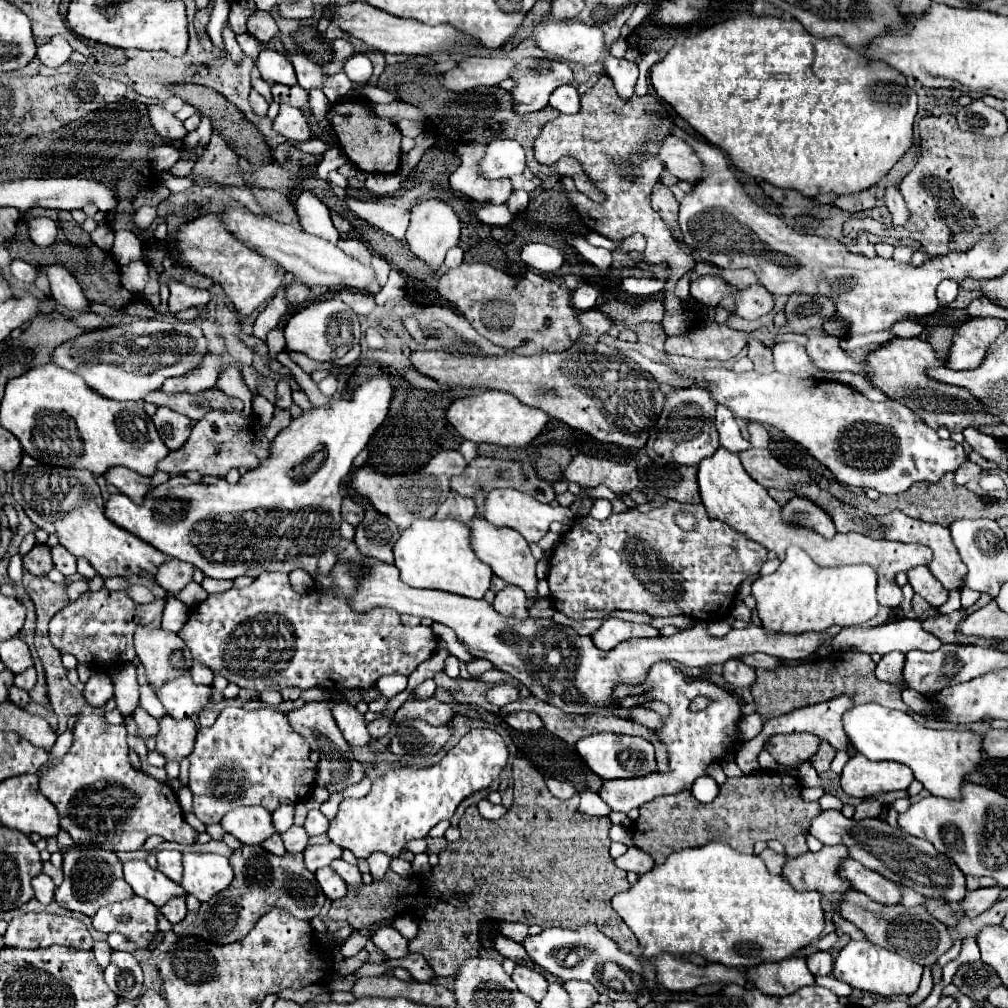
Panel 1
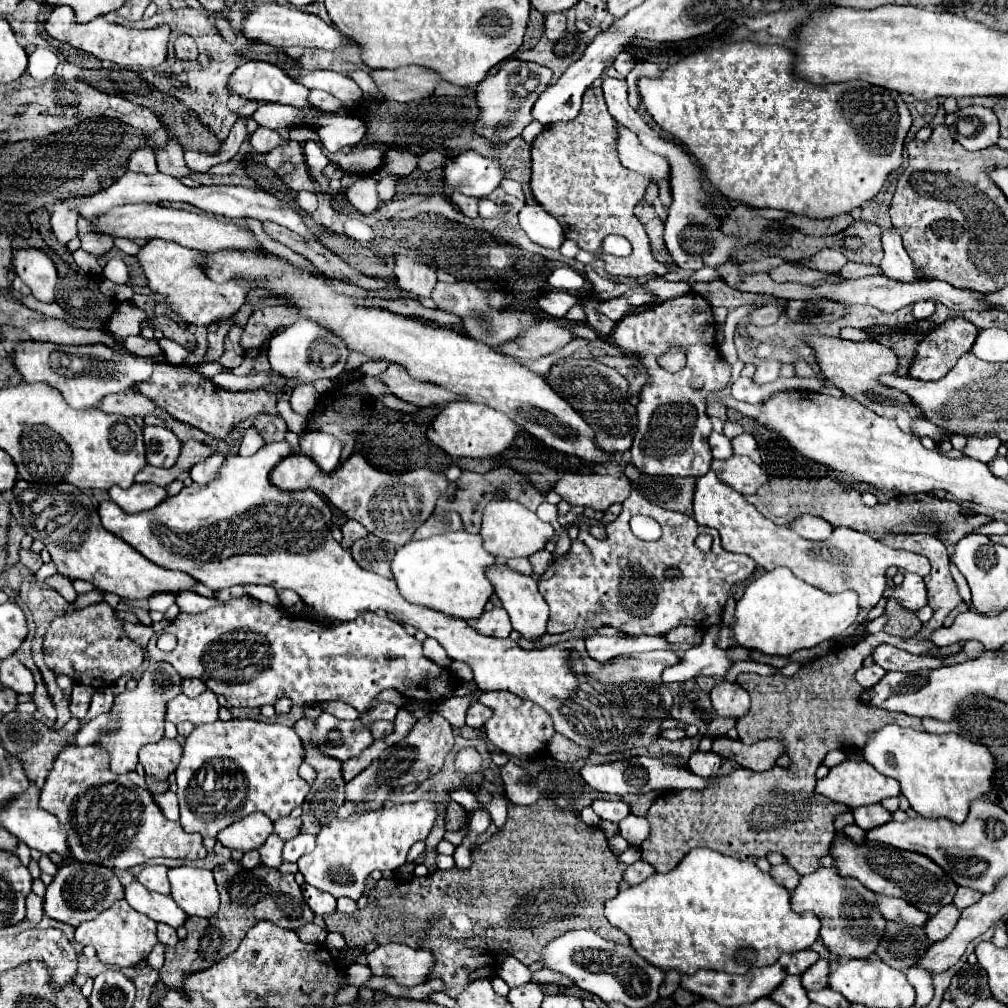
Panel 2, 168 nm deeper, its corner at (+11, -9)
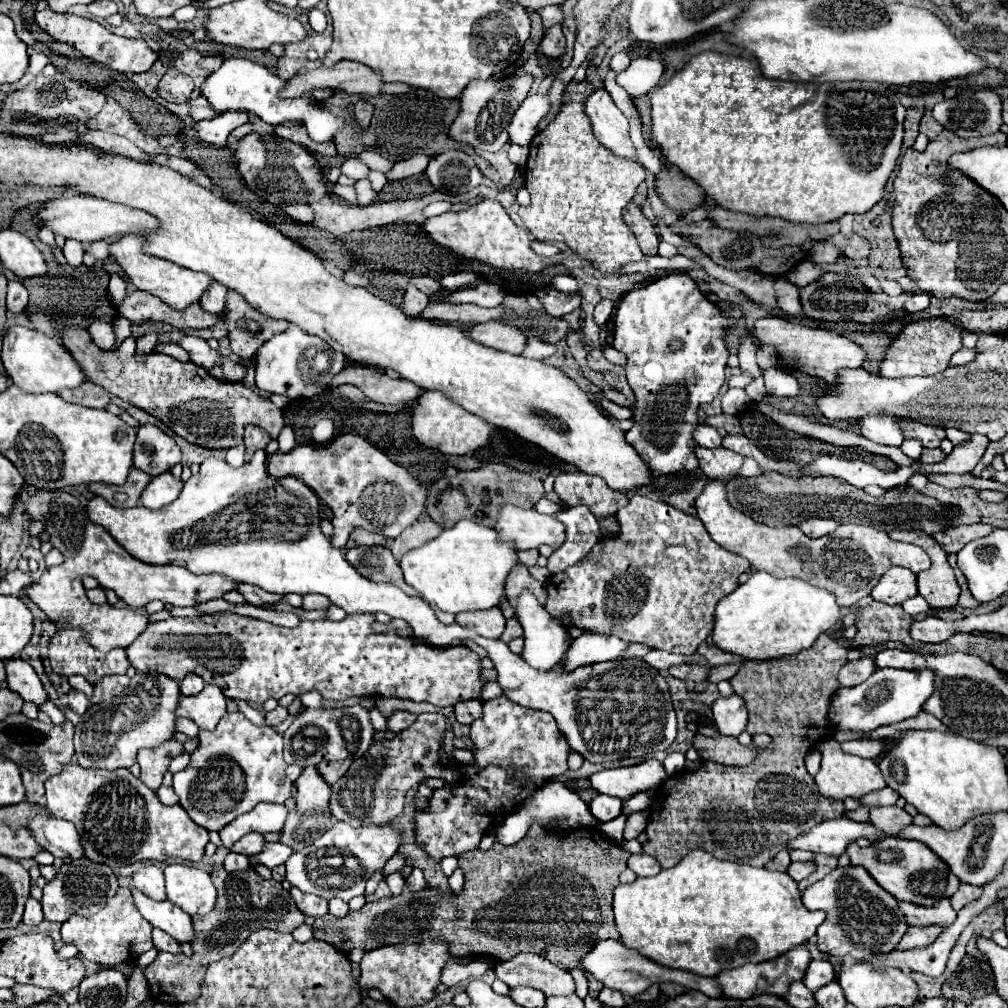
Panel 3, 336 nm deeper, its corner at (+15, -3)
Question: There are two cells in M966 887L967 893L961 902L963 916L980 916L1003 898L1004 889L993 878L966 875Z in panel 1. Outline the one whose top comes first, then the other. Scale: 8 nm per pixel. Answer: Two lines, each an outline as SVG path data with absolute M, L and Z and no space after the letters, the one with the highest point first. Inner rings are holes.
M966 875L967 891L978 890L979 888L992 887L995 885L997 885L997 882L993 878Z
M998 885L967 891L961 902L962 915L975 918L990 910L994 904L1003 898L1003 891Z

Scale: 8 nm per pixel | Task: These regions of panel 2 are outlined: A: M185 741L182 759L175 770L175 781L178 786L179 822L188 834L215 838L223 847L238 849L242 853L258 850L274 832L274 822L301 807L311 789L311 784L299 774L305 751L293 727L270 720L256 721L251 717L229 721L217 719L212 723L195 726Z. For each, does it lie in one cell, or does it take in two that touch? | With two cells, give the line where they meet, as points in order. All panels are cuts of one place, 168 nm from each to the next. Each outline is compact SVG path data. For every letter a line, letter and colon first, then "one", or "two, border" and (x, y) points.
A: two, border (273, 822), (259, 811), (251, 812), (228, 824), (214, 837)

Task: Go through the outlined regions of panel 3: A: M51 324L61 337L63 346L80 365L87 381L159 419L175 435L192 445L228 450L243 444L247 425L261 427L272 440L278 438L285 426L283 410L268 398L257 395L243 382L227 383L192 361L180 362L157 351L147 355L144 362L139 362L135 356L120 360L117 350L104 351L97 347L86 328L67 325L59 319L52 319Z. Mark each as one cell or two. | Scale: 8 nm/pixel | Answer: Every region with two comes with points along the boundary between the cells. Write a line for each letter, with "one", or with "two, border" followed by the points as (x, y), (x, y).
A: one

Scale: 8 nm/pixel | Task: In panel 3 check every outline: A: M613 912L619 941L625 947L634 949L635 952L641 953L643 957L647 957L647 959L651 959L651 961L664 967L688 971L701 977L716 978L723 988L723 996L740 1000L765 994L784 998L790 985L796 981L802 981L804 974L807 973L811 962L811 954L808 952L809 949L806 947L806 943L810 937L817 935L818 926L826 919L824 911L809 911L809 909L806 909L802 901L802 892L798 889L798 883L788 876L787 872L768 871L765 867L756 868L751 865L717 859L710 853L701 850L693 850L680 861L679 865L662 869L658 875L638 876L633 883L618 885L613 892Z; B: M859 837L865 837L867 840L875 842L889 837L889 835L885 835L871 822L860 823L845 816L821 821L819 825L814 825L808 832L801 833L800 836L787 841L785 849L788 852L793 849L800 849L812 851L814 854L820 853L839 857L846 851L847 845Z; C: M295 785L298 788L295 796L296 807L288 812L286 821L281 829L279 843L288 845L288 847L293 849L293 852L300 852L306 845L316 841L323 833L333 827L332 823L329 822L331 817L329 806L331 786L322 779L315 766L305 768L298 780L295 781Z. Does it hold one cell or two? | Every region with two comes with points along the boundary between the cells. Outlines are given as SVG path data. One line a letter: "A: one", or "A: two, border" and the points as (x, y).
A: two, border (805, 944), (790, 948), (770, 960), (746, 962), (723, 970), (714, 977)
B: one
C: one

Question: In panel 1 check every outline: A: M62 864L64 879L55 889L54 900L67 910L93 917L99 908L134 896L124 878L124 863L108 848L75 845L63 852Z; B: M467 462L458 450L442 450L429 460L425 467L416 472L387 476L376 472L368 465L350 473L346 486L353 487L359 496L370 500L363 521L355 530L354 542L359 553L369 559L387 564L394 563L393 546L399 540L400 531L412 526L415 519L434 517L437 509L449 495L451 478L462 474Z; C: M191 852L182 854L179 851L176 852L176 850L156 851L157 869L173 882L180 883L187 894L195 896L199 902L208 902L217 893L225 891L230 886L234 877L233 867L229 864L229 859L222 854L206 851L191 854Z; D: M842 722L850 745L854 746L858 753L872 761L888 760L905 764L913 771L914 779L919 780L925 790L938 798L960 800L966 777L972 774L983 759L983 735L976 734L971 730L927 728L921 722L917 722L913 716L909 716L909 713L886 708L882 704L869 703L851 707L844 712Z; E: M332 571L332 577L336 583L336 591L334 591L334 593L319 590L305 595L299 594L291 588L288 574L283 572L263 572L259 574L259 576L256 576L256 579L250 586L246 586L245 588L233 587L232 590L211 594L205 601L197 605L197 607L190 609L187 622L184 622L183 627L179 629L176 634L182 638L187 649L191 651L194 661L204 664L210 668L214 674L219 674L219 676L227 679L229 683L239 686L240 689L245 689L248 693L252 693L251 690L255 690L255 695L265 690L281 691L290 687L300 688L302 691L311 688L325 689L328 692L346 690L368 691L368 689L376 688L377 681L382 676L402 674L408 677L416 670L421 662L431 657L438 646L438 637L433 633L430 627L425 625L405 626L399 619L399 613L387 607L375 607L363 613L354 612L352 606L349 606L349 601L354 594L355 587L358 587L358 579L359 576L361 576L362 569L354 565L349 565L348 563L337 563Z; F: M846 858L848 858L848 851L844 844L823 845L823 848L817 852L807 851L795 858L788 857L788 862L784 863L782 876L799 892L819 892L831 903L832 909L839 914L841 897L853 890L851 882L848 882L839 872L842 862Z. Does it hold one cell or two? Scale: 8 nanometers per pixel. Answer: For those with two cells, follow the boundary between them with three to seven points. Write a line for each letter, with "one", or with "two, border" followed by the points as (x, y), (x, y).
A: one
B: two, border (369, 506), (387, 516), (400, 530)
C: two, border (182, 854), (182, 868), (180, 882)
D: one
E: one
F: one

